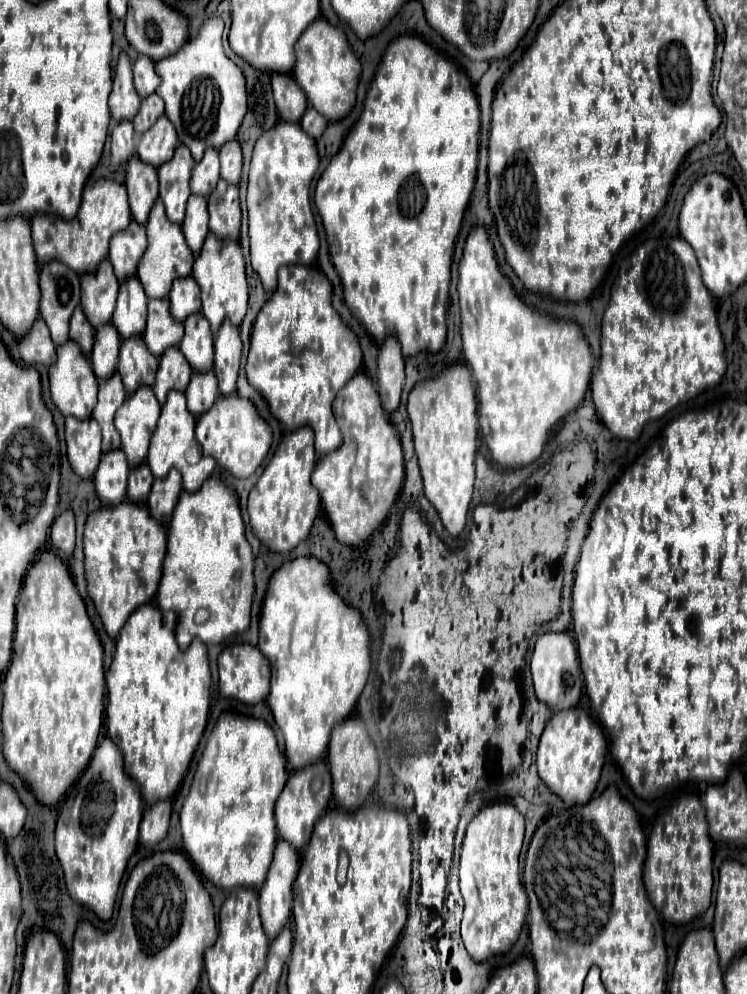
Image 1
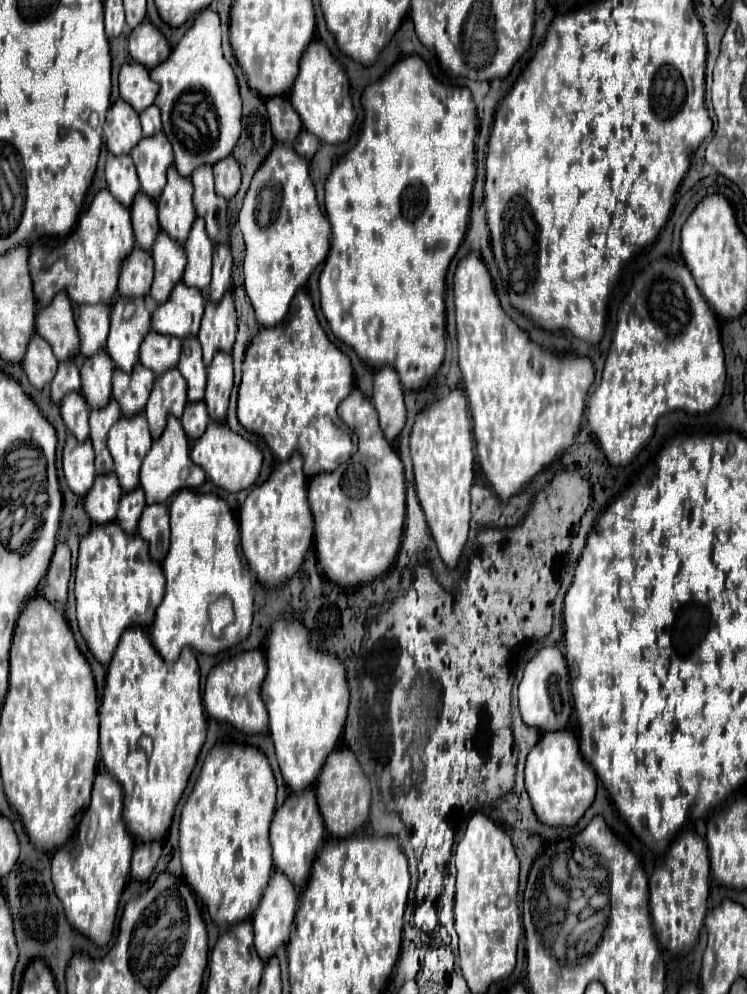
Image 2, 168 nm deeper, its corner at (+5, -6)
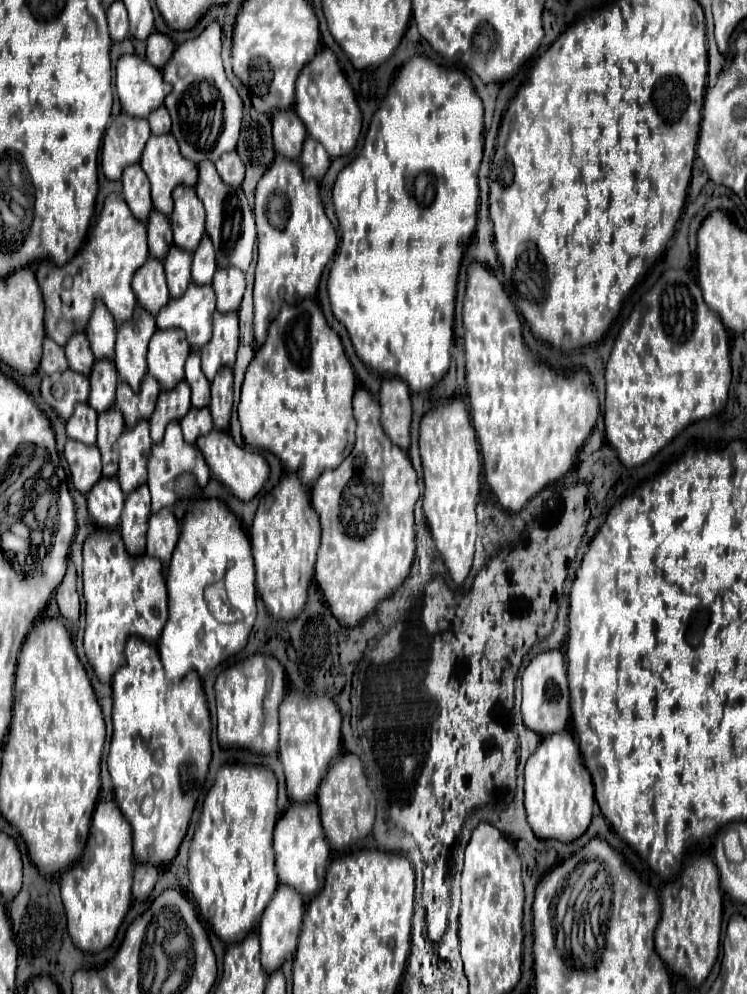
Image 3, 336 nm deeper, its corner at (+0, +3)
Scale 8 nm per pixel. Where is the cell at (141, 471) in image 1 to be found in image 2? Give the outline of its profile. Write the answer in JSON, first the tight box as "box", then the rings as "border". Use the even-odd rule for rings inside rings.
{"box":[118,488,146,534],"border":[[[140,488],[124,494],[124,498],[120,500],[120,506],[118,506],[118,524],[122,526],[122,530],[126,534],[136,534],[138,520],[142,516],[144,506],[146,506],[146,500],[144,500],[144,492]]]}

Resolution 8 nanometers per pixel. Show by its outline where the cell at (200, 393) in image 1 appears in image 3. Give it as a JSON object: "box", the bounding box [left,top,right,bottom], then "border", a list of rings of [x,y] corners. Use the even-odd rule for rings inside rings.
{"box":[181,407,213,443],"border":[[[191,407],[189,413],[181,419],[181,429],[183,429],[183,437],[187,443],[195,443],[199,435],[209,433],[213,429],[209,409],[207,407],[203,407],[203,409]]]}

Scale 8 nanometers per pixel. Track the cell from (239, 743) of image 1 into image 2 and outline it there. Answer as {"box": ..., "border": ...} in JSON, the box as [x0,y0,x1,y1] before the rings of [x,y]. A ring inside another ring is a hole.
{"box":[180,744,276,928],"border":[[[216,744],[208,754],[200,778],[182,808],[180,820],[180,856],[184,880],[204,902],[212,922],[220,928],[250,920],[262,900],[264,888],[272,876],[270,858],[270,822],[276,808],[276,782],[268,758],[254,746]]]}

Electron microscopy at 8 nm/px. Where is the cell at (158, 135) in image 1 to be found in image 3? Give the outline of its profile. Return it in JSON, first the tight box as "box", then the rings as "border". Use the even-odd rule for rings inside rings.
{"box":[141,133,197,215],"border":[[[171,133],[161,135],[161,137],[151,137],[143,149],[141,155],[141,167],[151,183],[151,199],[153,199],[153,207],[165,215],[171,215],[173,209],[173,199],[171,199],[171,191],[175,185],[183,183],[189,187],[197,185],[197,165],[187,161],[181,153],[179,153],[179,145],[175,141],[175,137]]]}

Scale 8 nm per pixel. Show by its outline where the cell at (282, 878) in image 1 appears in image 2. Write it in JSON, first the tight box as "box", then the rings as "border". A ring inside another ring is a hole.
{"box":[252,870,298,962],"border":[[[278,870],[272,874],[262,902],[252,918],[254,946],[258,956],[268,962],[276,950],[288,942],[294,912],[298,906],[298,894]]]}

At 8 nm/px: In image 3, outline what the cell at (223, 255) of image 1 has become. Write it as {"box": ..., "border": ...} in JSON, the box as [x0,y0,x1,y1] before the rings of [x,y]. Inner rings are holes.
{"box":[201,313,239,381],"border":[[[219,313],[213,317],[213,335],[211,341],[201,349],[203,373],[213,381],[215,373],[221,367],[235,365],[235,353],[239,345],[239,317],[237,313]]]}

